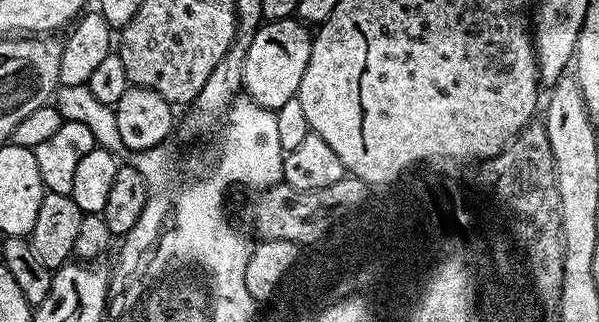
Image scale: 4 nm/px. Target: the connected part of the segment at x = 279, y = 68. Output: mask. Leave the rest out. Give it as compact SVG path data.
M296 18L261 23L260 29L250 42L250 50L246 50L246 62L242 66L242 88L247 99L273 110L281 108L285 102L290 102L290 98L297 95L302 86L302 74L306 74L306 62L310 62L312 37L309 25Z

